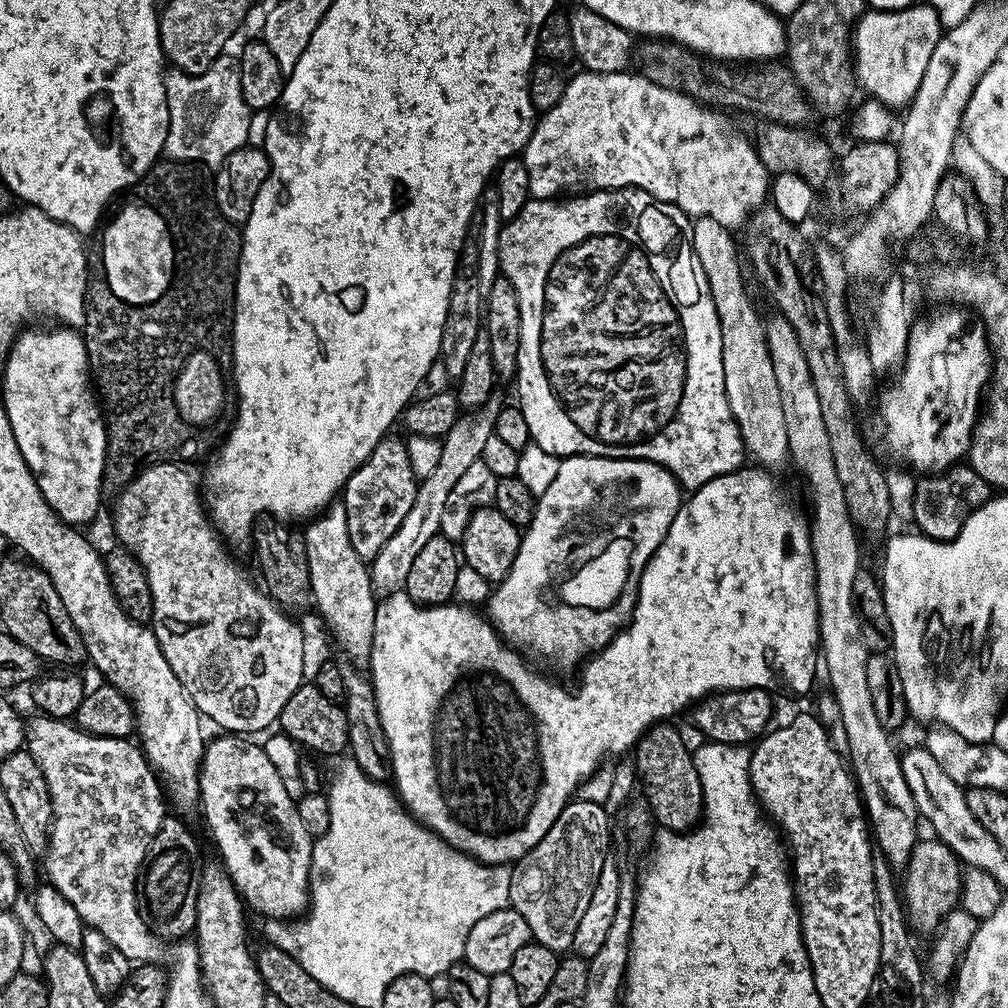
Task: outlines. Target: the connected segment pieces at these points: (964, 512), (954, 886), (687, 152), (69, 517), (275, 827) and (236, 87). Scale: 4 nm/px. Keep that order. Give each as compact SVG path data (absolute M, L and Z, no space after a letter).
M967 463L953 464L939 474L925 475L917 483L916 493L913 495L912 520L920 527L917 529L931 540L953 540L962 530L965 518L971 512L977 512L993 495L993 487L980 478Z
M921 839L912 849L912 856L906 865L908 873L902 876L902 899L911 927L916 930L932 927L935 929L961 903L962 861L943 840L931 839Z
M580 70L576 77L569 79L564 86L564 93L558 102L548 112L543 113L536 120L532 129L532 137L529 138L523 149L522 159L526 166L526 174L530 174L530 197L538 200L551 200L561 194L583 193L585 190L615 190L618 188L641 188L642 191L650 193L654 198L662 202L677 204L689 218L708 216L714 222L729 230L743 225L748 217L761 207L770 196L770 175L766 166L759 160L753 141L743 136L730 121L727 120L723 111L711 106L705 106L699 100L684 95L683 92L675 92L669 88L658 86L650 82L643 74L632 73L632 70L622 72L589 72Z
M55 326L47 332L44 328L36 328L33 332L21 331L16 339L12 341L12 347L6 353L8 361L4 364L4 400L2 407L6 410L8 421L12 427L14 438L18 442L18 450L22 452L22 458L26 466L32 471L36 478L36 485L40 488L40 493L44 496L44 501L56 513L57 520L63 520L69 526L84 526L96 516L96 511L100 508L100 488L104 484L104 454L108 451L108 429L104 423L101 405L98 403L98 396L93 391L94 384L90 379L90 369L88 367L88 351L84 345L83 335L79 331L67 326Z
M220 734L213 744L211 741L205 747L204 757L200 760L199 807L204 808L204 820L216 839L219 859L243 903L251 911L253 908L261 912L264 918L287 921L299 917L310 903L308 871L314 837L299 817L297 801L286 794L286 786L282 786L282 778L278 778L278 770L274 770L270 758L266 758L263 747L248 740L251 739L236 734Z
M224 52L200 75L188 75L180 69L173 68L165 73L168 134L163 153L169 159L189 160L192 163L199 163L209 169L216 170L228 160L234 150L247 145L252 110L246 106L245 99L242 98L239 71L239 57L233 53L230 55L230 52Z

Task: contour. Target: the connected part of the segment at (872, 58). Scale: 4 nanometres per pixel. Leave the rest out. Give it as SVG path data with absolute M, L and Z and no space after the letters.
M926 2L913 4L901 11L865 11L853 28L852 39L854 76L859 87L861 84L867 95L892 110L907 107L922 82L943 31L937 11Z

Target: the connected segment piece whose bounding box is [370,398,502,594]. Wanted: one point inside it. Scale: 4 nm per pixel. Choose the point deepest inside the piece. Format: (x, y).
(465, 443)

